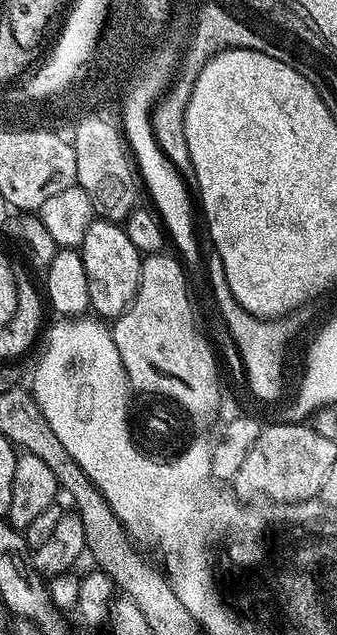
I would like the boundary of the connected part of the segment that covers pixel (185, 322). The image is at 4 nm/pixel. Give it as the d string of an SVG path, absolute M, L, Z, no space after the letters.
M174 253L149 254L143 258L141 280L135 293L135 299L127 306L125 313L114 319L110 327L113 344L117 344L117 352L121 356L121 364L127 373L127 381L132 387L144 390L147 396L166 396L179 403L188 415L211 414L220 409L215 401L215 375L211 353L203 346L203 338L195 334L195 325L191 319L191 310L187 310L187 300L193 296L187 288L187 274L183 271L184 263Z

